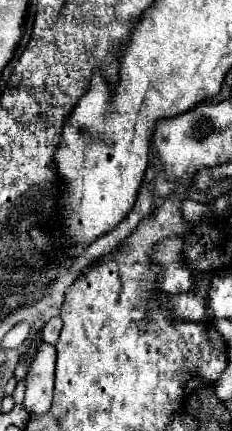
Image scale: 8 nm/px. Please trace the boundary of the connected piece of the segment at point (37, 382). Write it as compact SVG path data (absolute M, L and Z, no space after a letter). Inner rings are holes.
M42 342L26 376L26 398L24 406L28 414L42 414L50 410L50 398L54 390L54 364L56 348Z

